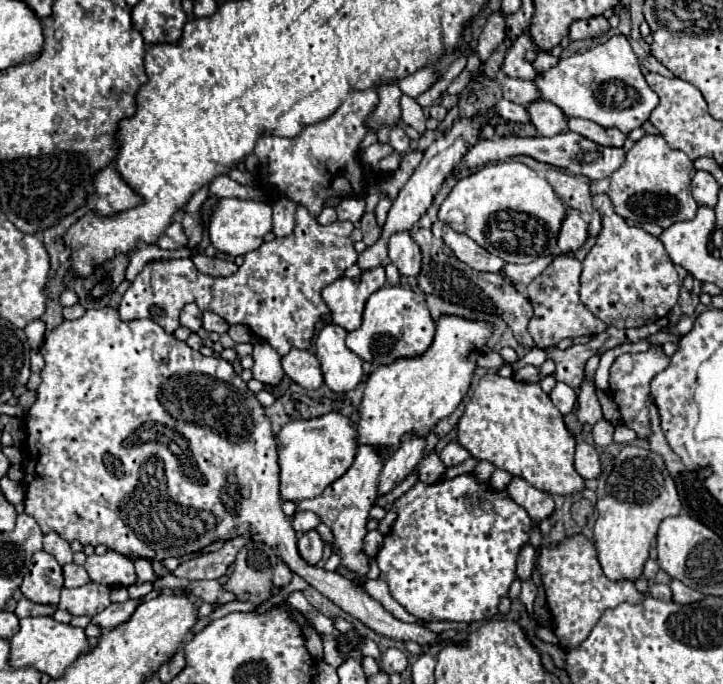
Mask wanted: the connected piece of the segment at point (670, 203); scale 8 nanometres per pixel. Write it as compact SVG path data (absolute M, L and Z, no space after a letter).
M646 134L628 150L624 166L610 176L608 196L622 218L630 218L640 224L656 222L658 226L668 228L696 216L698 204L690 194L690 178L694 172L696 168L692 160L682 150L670 148L662 136Z

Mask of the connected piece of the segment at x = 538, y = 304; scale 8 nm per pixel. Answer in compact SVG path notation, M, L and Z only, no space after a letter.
M556 256L550 262L550 266L526 286L528 298L534 306L534 316L528 324L528 332L540 348L558 346L558 342L564 338L594 336L594 334L606 330L606 324L602 320L594 318L594 314L590 314L590 310L586 310L580 302L580 294L578 294L580 272L582 272L580 260L570 258L570 256Z

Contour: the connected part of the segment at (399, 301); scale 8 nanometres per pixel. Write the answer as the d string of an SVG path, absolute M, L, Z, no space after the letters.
M388 284L370 294L364 306L362 324L360 328L348 332L346 346L372 366L390 364L394 362L394 358L422 354L434 340L434 328L436 322L432 320L428 306L420 294L404 286Z

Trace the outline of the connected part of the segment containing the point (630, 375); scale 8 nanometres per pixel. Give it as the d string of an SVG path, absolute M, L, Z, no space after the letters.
M650 346L646 352L638 354L622 354L614 360L610 368L610 396L618 404L622 424L636 430L640 438L650 436L650 420L648 420L648 394L650 394L650 380L668 366L668 356L662 354L660 346Z

